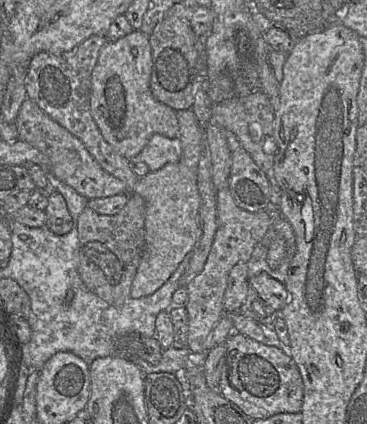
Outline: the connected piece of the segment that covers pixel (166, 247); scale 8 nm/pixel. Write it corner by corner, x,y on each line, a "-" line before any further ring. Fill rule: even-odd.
181,160
167,163
140,178
131,193
140,195
146,202
145,246
130,292
130,298
138,299
152,295
161,288
184,257
193,252
201,236
197,171
191,170

